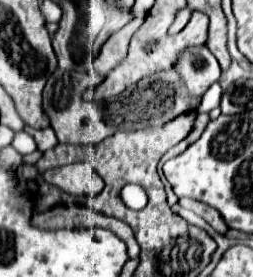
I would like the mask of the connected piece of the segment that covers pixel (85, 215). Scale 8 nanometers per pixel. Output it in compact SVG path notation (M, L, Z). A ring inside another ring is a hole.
M79 205L53 207L51 211L33 215L31 223L39 229L51 229L51 231L53 229L81 229L81 227L97 229L101 227L101 229L115 233L127 245L129 257L139 257L139 245L133 237L133 231L123 221L115 217L107 217L103 213L95 213L93 209L87 209L83 205L81 207Z

